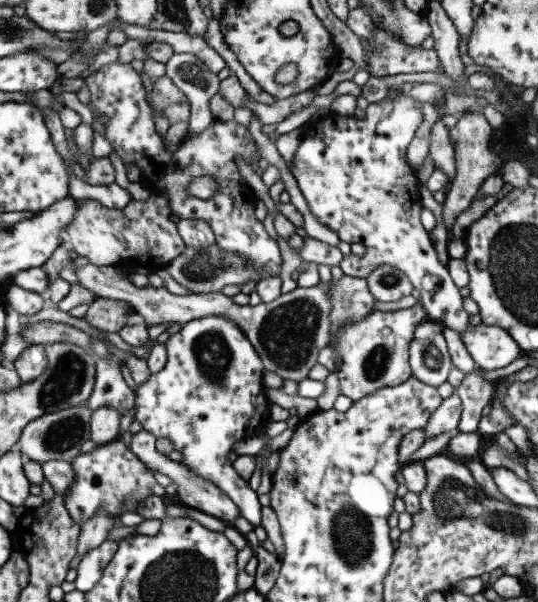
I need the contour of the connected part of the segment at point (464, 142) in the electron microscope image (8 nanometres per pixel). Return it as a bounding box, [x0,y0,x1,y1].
[442,110,497,230]

